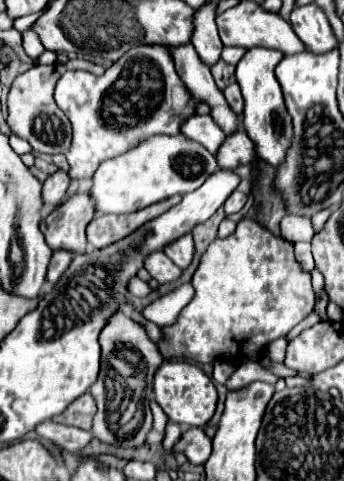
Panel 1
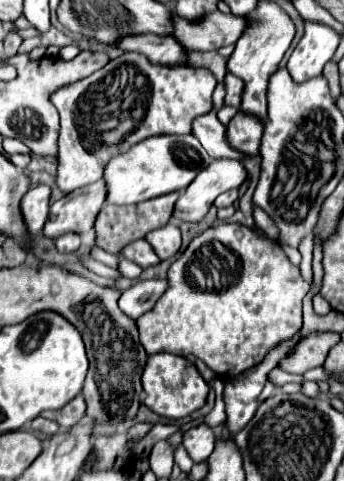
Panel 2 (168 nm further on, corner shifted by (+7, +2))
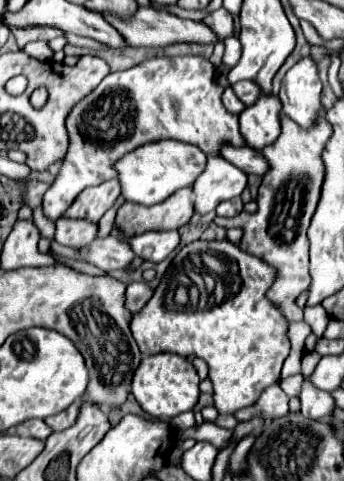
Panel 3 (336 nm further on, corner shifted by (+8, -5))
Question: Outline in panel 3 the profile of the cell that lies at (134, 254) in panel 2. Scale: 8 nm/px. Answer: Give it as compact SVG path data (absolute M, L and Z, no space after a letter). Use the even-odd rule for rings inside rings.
M104 237L104 239L94 239L92 245L88 245L86 251L82 251L86 261L104 269L124 269L134 261L134 251L126 241L120 241L118 237Z

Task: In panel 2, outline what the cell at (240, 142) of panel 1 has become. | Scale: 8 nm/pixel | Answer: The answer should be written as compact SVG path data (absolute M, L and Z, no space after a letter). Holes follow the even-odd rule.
M237 112L233 116L233 120L227 124L227 136L229 136L229 144L235 150L239 150L247 156L255 156L255 154L259 154L263 122L261 122L261 118L253 116L253 114Z

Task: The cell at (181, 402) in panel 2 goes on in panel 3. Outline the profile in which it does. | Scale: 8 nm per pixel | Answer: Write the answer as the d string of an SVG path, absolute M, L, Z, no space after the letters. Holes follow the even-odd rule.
M162 353L162 355L152 355L142 359L132 379L132 395L150 417L170 421L172 417L194 409L200 397L198 385L200 385L198 373L188 359L172 353Z

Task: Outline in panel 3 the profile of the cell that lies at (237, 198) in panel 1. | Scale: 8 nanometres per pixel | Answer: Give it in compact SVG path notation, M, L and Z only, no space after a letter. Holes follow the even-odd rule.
M240 197L230 199L230 201L224 201L224 203L220 203L220 205L216 207L216 213L218 213L220 217L234 217L234 215L238 215L240 211L242 211L242 201L240 201Z

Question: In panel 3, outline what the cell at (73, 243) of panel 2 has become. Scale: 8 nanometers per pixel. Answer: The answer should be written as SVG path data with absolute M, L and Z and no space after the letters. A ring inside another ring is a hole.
M60 218L55 225L54 239L60 245L68 245L76 249L86 249L94 241L98 229L96 223L88 223L86 219Z

